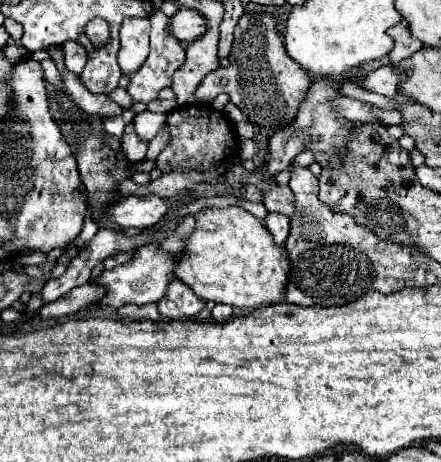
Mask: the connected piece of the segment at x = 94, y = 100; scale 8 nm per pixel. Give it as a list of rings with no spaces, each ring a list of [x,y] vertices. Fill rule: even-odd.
[[[61,45],[47,47],[47,53],[53,59],[53,63],[57,65],[59,73],[63,77],[61,79],[63,81],[63,93],[73,101],[73,105],[77,105],[87,115],[99,115],[99,117],[121,115],[121,107],[115,101],[111,101],[107,95],[93,95],[91,91],[87,91],[83,87],[83,83],[79,83],[79,75],[67,71],[67,67],[63,63]]]

